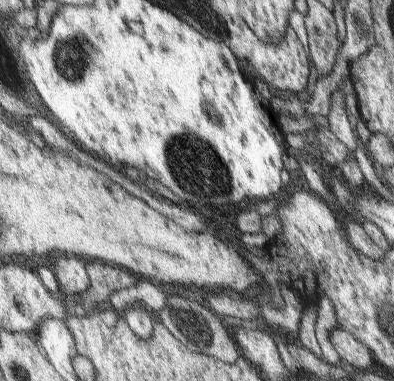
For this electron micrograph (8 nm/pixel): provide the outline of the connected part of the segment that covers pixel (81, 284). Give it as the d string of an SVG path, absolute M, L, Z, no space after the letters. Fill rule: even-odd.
M56 256L54 276L57 286L65 295L76 296L85 293L91 286L91 276L86 264L76 256Z

